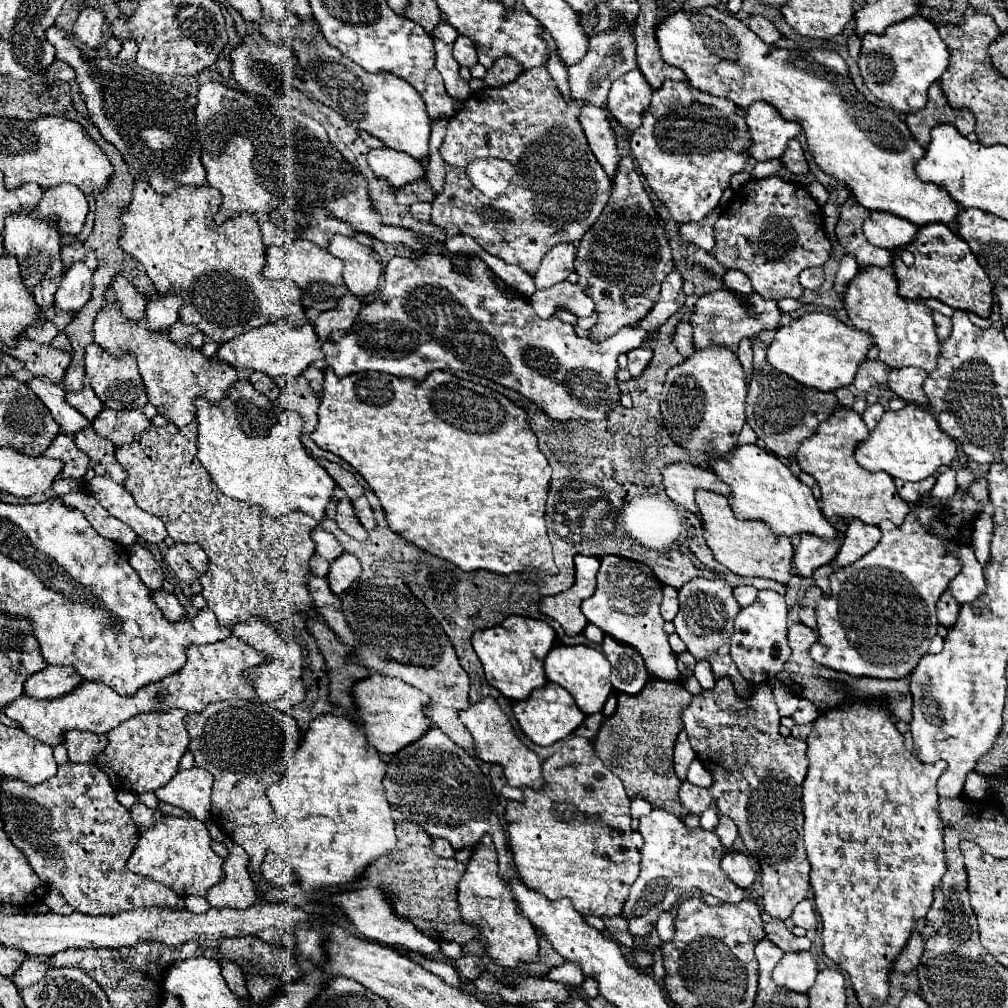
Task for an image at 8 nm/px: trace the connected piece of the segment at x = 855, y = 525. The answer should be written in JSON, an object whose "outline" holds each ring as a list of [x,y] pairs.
{"outline":[[[850,520],[846,536],[842,538],[842,546],[834,558],[836,566],[848,566],[868,554],[880,542],[878,526],[864,524],[862,520]]]}

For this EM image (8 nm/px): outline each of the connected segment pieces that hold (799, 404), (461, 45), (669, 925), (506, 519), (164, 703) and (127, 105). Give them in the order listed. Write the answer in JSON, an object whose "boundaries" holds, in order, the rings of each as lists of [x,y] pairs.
{"boundaries":[[[[754,338],[752,350],[754,350],[754,370],[746,396],[746,422],[770,452],[788,458],[796,454],[800,442],[810,438],[816,432],[816,426],[822,424],[834,412],[838,400],[832,392],[808,390],[808,386],[800,386],[786,374],[772,370],[772,366],[768,366],[766,360],[766,344],[760,338]]],[[[458,36],[454,42],[454,58],[458,60],[460,66],[468,66],[472,68],[478,58],[476,58],[476,48],[472,44],[472,40],[468,36]]],[[[662,912],[662,914],[658,916],[656,930],[658,930],[662,942],[670,942],[670,938],[674,936],[674,916],[672,916],[670,912]]],[[[326,368],[324,376],[324,388],[322,388],[322,400],[318,408],[318,426],[312,432],[312,440],[346,460],[374,490],[378,496],[386,520],[390,524],[390,530],[406,538],[408,542],[416,544],[418,548],[440,556],[444,560],[450,560],[458,568],[472,572],[472,570],[490,570],[496,574],[510,574],[510,572],[540,572],[540,574],[556,574],[558,568],[552,558],[552,546],[546,534],[546,522],[544,522],[544,508],[546,508],[546,494],[550,486],[550,474],[552,468],[546,460],[546,456],[538,448],[536,434],[532,432],[528,424],[528,416],[522,408],[518,408],[514,402],[510,402],[506,396],[502,396],[496,390],[490,390],[478,382],[458,378],[450,372],[432,372],[426,376],[426,380],[416,382],[412,378],[396,378],[390,374],[374,374],[374,372],[364,372],[364,374],[352,374],[346,378],[338,378],[330,368]]],[[[228,636],[226,640],[214,644],[192,644],[186,648],[186,664],[176,674],[170,674],[158,682],[152,682],[140,688],[132,696],[120,696],[106,684],[82,682],[74,692],[56,700],[34,700],[26,694],[12,700],[4,714],[22,724],[24,732],[38,738],[48,746],[58,746],[64,740],[64,732],[68,730],[88,730],[96,734],[106,734],[116,728],[120,722],[130,720],[142,712],[168,712],[172,708],[180,708],[186,712],[202,712],[208,704],[230,700],[230,698],[256,698],[256,690],[244,682],[244,670],[260,666],[264,662],[264,654],[248,646],[244,640],[236,636]]],[[[56,26],[46,30],[46,38],[54,44],[56,58],[74,68],[90,120],[102,136],[120,150],[132,174],[142,174],[142,178],[152,182],[150,186],[162,194],[170,194],[182,184],[206,182],[206,170],[200,160],[194,102],[188,92],[174,86],[166,74],[152,74],[128,64],[116,64],[108,56],[86,60],[74,40]]]]}

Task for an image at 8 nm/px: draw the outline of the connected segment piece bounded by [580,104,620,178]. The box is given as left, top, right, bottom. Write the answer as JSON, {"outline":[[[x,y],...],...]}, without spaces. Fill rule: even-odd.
{"outline":[[[592,104],[582,106],[580,124],[582,124],[582,130],[588,138],[588,144],[594,150],[594,156],[602,164],[604,172],[610,178],[614,178],[618,162],[620,162],[620,154],[618,154],[618,148],[616,148],[616,134],[614,134],[612,124],[606,116],[606,110],[596,108]]]}

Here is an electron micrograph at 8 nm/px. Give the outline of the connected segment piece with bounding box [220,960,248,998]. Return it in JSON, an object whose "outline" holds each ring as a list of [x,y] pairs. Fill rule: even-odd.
{"outline":[[[220,960],[220,966],[222,966],[222,976],[224,976],[226,982],[228,982],[228,988],[232,988],[232,992],[234,992],[238,998],[248,996],[242,968],[240,968],[236,962],[230,962],[230,960]]]}

